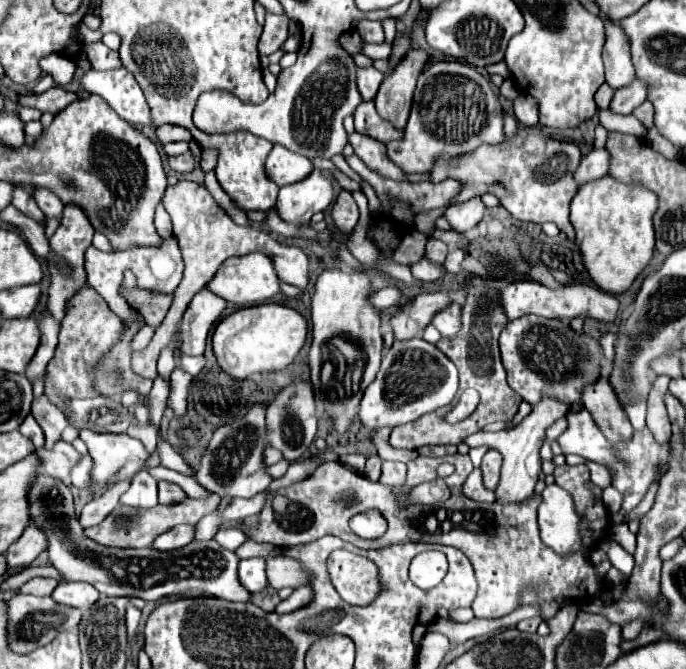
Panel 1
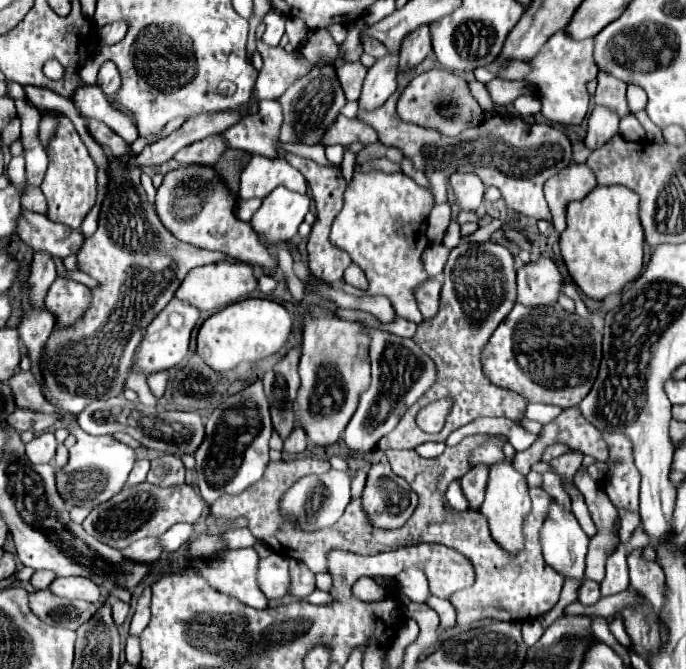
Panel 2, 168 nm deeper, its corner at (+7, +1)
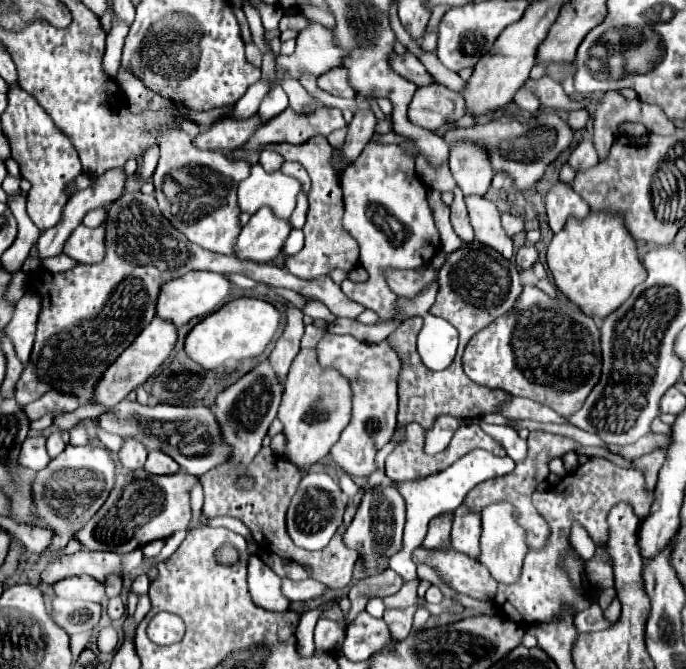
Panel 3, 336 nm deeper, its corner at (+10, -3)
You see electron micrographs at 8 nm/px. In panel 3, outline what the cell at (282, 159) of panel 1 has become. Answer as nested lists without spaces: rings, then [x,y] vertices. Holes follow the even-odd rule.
[[[259,163],[251,167],[251,173],[247,179],[243,179],[239,183],[239,207],[241,211],[245,213],[255,213],[259,207],[263,205],[269,205],[277,217],[289,217],[297,205],[297,195],[301,191],[301,183],[293,177],[287,177],[283,175],[281,171],[273,171],[273,173],[267,173]]]

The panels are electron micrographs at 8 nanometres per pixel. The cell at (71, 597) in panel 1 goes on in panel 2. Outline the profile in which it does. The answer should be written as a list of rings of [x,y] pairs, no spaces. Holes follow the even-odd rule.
[[[58,577],[54,579],[54,583],[50,585],[50,591],[58,597],[66,597],[66,599],[84,599],[90,603],[98,603],[102,589],[92,581],[92,579],[84,579],[84,577]]]

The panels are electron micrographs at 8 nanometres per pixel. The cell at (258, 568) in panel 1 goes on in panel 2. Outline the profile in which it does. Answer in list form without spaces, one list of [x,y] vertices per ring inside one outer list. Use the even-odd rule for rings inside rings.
[[[272,553],[266,559],[260,559],[258,571],[260,589],[268,599],[282,599],[290,593],[290,573],[288,573],[288,559]]]

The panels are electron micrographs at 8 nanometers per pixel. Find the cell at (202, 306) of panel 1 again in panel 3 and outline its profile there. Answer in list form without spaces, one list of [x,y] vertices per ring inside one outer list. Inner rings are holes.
[[[153,319],[149,323],[149,327],[145,327],[145,331],[141,331],[141,335],[137,335],[137,339],[115,359],[115,363],[105,371],[101,383],[97,383],[97,391],[95,391],[95,401],[113,407],[119,401],[123,401],[127,397],[127,393],[131,393],[133,389],[137,389],[139,385],[143,385],[149,377],[153,377],[153,373],[167,361],[167,357],[171,355],[173,347],[177,343],[177,327],[173,327],[173,323],[165,321],[165,319]]]

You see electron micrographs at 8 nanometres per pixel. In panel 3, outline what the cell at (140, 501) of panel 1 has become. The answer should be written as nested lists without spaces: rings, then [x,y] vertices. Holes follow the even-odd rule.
[[[125,439],[125,445],[119,451],[119,457],[121,457],[121,463],[127,471],[137,471],[137,469],[143,469],[147,453],[141,443],[137,443],[133,439]]]

